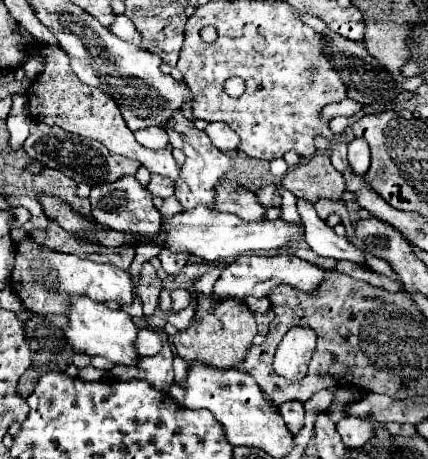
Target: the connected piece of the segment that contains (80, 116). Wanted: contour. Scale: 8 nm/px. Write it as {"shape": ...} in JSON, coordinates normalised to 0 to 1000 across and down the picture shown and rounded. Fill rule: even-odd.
{"shape":[[[77,96],[72,113],[105,113],[110,118],[110,139],[100,161],[91,166],[91,174],[82,174],[63,200],[68,214],[68,244],[86,266],[100,266],[110,275],[138,275],[166,292],[180,296],[199,296],[199,301],[217,301],[241,309],[264,336],[283,336],[311,349],[325,349],[353,379],[376,379],[376,383],[395,383],[400,392],[414,392],[423,379],[423,366],[414,362],[404,336],[395,322],[386,327],[348,327],[339,318],[329,318],[311,288],[297,279],[273,227],[245,209],[245,200],[227,200],[213,192],[199,192],[199,183],[189,183],[189,174],[180,174],[180,166],[166,153],[166,135],[161,135],[161,118],[152,118],[143,105],[133,100],[105,100],[105,96]]]}

